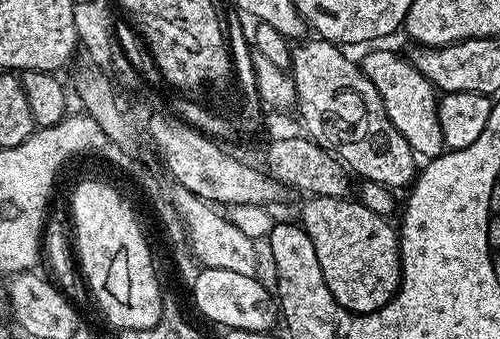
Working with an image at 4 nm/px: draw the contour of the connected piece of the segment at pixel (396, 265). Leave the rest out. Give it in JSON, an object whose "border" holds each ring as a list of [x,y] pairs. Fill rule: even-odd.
{"border":[[[314,195],[304,201],[299,225],[307,237],[311,237],[311,245],[315,245],[321,280],[339,306],[354,315],[366,315],[390,303],[401,285],[398,228],[388,218],[373,213],[353,197],[336,199]]]}

